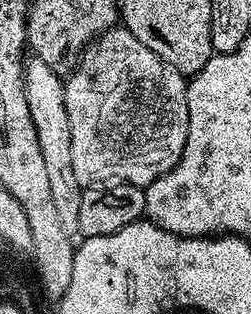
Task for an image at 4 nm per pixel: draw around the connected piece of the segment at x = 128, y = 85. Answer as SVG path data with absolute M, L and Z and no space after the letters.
M123 25L113 26L89 44L63 83L66 117L70 120L70 160L82 188L118 184L143 188L178 164L186 148L188 82Z

